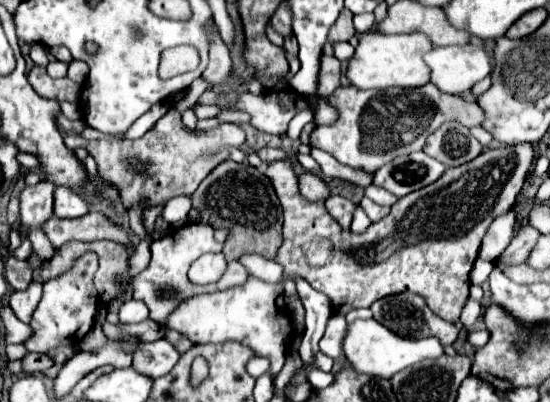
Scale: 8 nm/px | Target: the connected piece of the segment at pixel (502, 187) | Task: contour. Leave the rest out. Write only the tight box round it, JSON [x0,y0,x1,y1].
[266,144,532,322]

